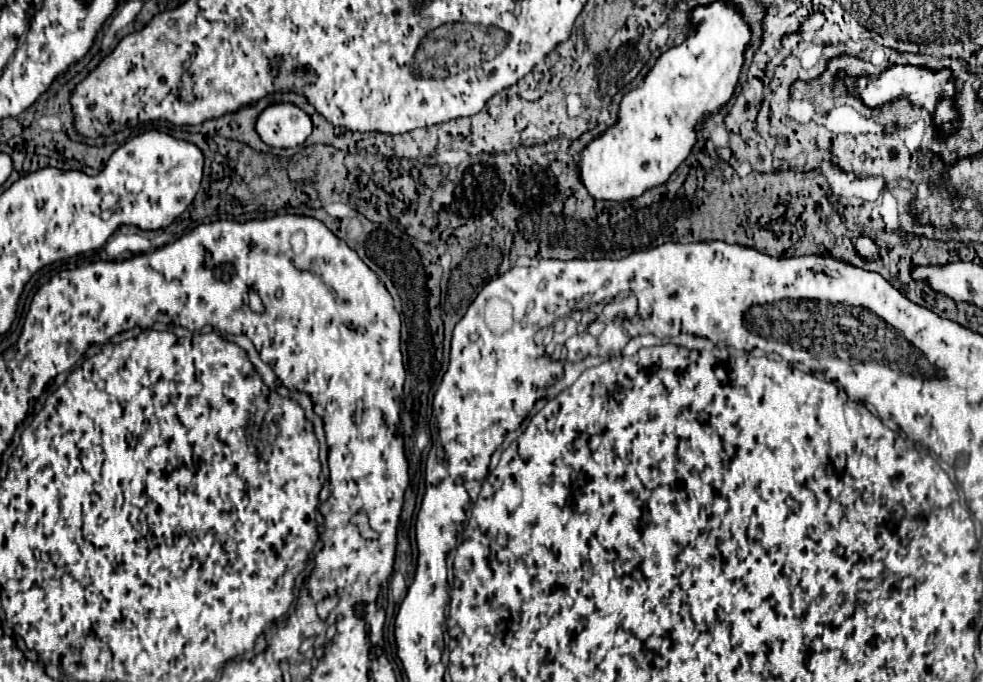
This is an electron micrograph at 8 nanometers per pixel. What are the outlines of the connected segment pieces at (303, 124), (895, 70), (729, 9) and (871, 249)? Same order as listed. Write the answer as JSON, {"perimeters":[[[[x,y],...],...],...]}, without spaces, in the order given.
{"perimeters":[[[[273,103],[259,113],[255,131],[271,147],[297,147],[311,135],[313,123],[303,109],[291,103]]],[[[895,65],[895,67],[887,69],[885,73],[881,73],[877,79],[859,79],[859,81],[849,81],[847,79],[847,87],[849,87],[849,93],[859,97],[867,107],[879,107],[885,101],[895,99],[895,97],[909,97],[915,107],[925,107],[931,113],[935,127],[953,129],[957,111],[955,111],[955,105],[953,105],[953,99],[951,99],[953,97],[953,85],[949,83],[949,71],[933,73],[929,69]]],[[[707,3],[691,9],[691,25],[693,33],[685,37],[681,45],[667,49],[651,71],[645,75],[643,83],[625,93],[619,103],[617,123],[607,127],[599,137],[589,141],[589,145],[581,151],[579,159],[579,179],[587,187],[593,199],[605,201],[629,201],[641,197],[645,191],[665,185],[673,171],[689,157],[691,149],[697,143],[697,125],[719,113],[735,93],[741,67],[745,61],[745,51],[751,45],[751,27],[745,21],[743,13],[735,3]]],[[[859,237],[859,239],[855,241],[855,249],[857,249],[857,253],[859,253],[863,259],[875,259],[875,257],[877,257],[877,247],[875,247],[875,243],[871,243],[871,239],[867,239],[867,237]]]]}

